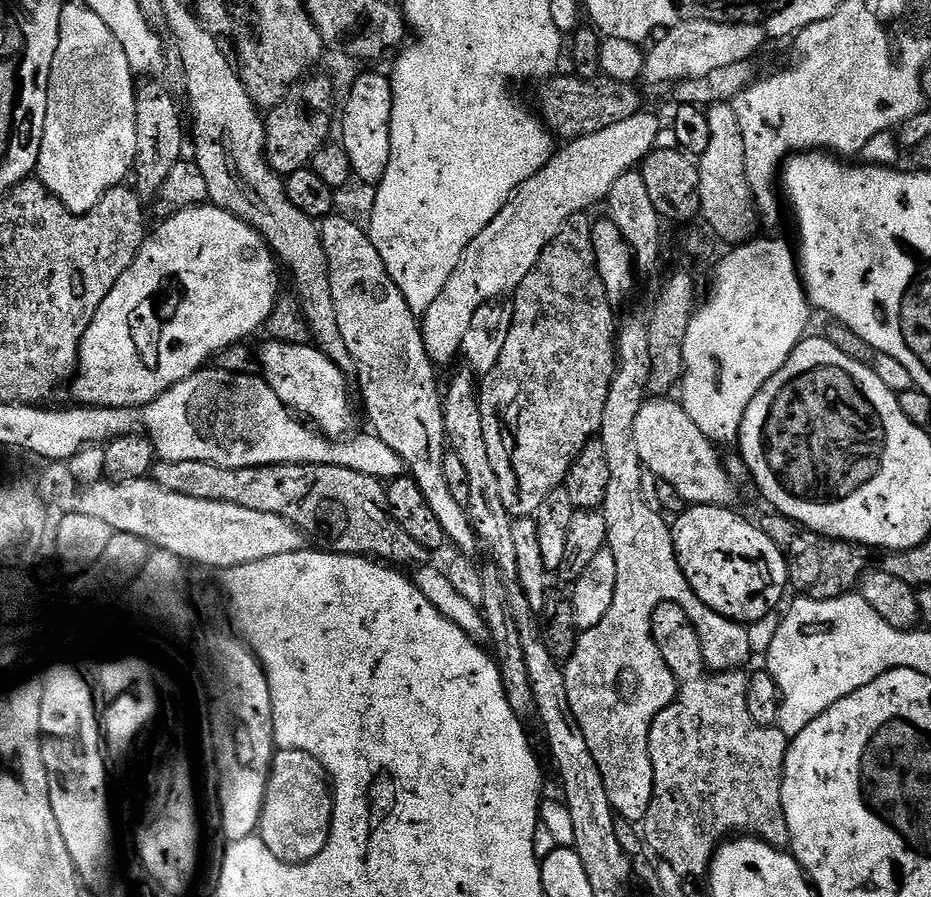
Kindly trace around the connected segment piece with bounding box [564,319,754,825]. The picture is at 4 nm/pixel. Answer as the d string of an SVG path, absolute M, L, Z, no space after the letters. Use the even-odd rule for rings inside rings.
M643 319L628 320L625 324L623 321L619 325L616 354L616 377L612 379L598 439L604 444L606 463L610 465L610 487L606 490L602 511L608 527L606 546L614 554L614 560L618 565L618 586L614 590L614 606L610 606L610 614L606 614L606 618L602 618L598 626L594 626L588 632L579 633L574 654L566 662L564 677L566 694L570 694L574 718L578 718L582 734L586 734L586 742L590 746L590 754L594 754L594 762L598 762L598 770L602 770L606 794L617 817L639 825L648 819L648 808L652 805L654 794L654 766L648 749L652 723L658 718L658 714L662 714L662 710L666 710L666 706L672 704L678 691L676 675L672 673L670 666L666 666L666 658L662 658L662 650L658 650L654 642L654 610L658 610L662 602L674 602L682 606L682 610L690 618L696 633L700 636L704 662L712 672L734 672L743 669L744 663L750 658L753 659L754 653L745 625L710 610L710 606L706 606L706 602L702 602L702 598L694 594L686 574L682 574L682 566L676 557L669 521L667 524L659 511L650 508L643 494L643 476L646 469L640 461L638 446L634 440L634 422L638 418L638 410L648 396L650 378L648 325Z

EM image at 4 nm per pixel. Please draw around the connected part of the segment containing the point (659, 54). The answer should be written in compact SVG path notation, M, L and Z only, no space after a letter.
M681 19L673 23L672 27L651 45L652 49L647 49L643 83L675 86L681 80L706 78L706 74L711 74L722 66L734 66L734 62L743 60L751 61L752 55L763 46L764 40L766 41L766 32L759 24L719 24Z

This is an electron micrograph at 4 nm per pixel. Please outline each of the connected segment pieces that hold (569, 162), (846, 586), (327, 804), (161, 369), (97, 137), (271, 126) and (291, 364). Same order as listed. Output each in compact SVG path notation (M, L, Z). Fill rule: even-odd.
M642 110L626 118L626 122L614 122L614 126L598 130L598 134L567 141L545 168L538 170L538 174L516 191L494 222L466 246L466 254L454 274L450 274L450 282L446 282L442 294L434 298L430 310L424 312L424 345L433 364L443 366L458 360L462 338L466 338L466 330L481 306L499 301L507 292L508 295L515 293L526 274L534 270L538 258L542 258L546 246L558 238L566 222L574 218L574 214L592 210L595 204L603 205L610 190L614 190L614 182L618 182L622 174L643 165L644 159L657 147L659 136L659 118Z
M779 514L771 515L759 517L760 529L768 535L770 542L774 542L774 546L778 546L778 550L784 555L791 587L793 589L796 587L800 591L797 593L801 597L810 600L833 600L839 596L849 595L864 579L864 573L873 567L873 553L865 548L863 544L849 544L846 540L829 540L828 537L820 536L814 530L810 530L790 518Z
M280 750L272 758L272 778L268 782L268 801L264 803L264 816L260 819L259 839L279 860L288 864L309 864L316 856L321 856L328 841L334 835L336 802L334 788L324 768L324 763L317 756L302 750Z
M205 203L200 205L199 207L193 207L188 209L182 209L181 212L174 213L172 216L161 219L159 221L160 225L157 226L156 229L151 229L150 235L145 239L144 245L140 247L138 250L138 254L134 258L134 262L128 267L127 270L122 274L122 278L118 278L118 282L114 282L114 290L110 290L110 294L106 294L106 298L104 301L98 306L98 310L94 314L94 318L90 322L90 326L86 330L86 334L82 339L80 339L80 363L76 365L76 374L71 377L70 385L72 384L72 396L77 405L80 406L99 406L102 408L125 408L125 407L139 407L142 404L148 403L154 398L162 395L167 388L172 388L178 382L182 382L186 378L190 378L190 374L194 374L195 372L200 371L201 368L205 367L214 357L217 356L226 346L230 346L231 344L238 344L244 341L247 341L248 336L252 336L256 331L263 329L268 319L271 316L271 312L275 308L276 301L282 295L282 289L280 289L280 272L282 276L282 268L276 259L275 253L272 252L271 246L267 244L264 240L264 235L261 234L259 230L256 228L251 228L249 224L244 224L240 221L240 219L234 214L230 214L226 210L222 210L221 208L217 208L213 206L211 203Z
M83 2L65 3L60 15L58 50L54 50L54 62L48 75L48 101L46 102L46 126L40 147L36 172L40 183L53 192L75 216L94 210L98 202L111 188L121 187L133 171L132 163L138 146L138 130L134 130L137 81L122 42L110 34L110 26L94 14Z
M309 74L284 95L282 102L278 102L278 106L274 106L267 113L264 122L264 153L272 169L279 176L286 178L290 174L294 174L294 170L302 170L311 165L314 154L318 154L318 150L323 144L329 143L331 136L328 135L331 132L334 132L334 120L332 124L332 84L324 76Z
M271 338L265 339L265 341L265 344L259 345L258 348L258 364L262 369L262 379L270 386L270 390L274 390L274 394L278 394L278 398L287 408L291 408L293 413L307 418L325 436L347 437L355 429L352 427L356 424L356 412L352 409L352 396L348 393L349 377L345 372L327 354L311 343L290 345Z

